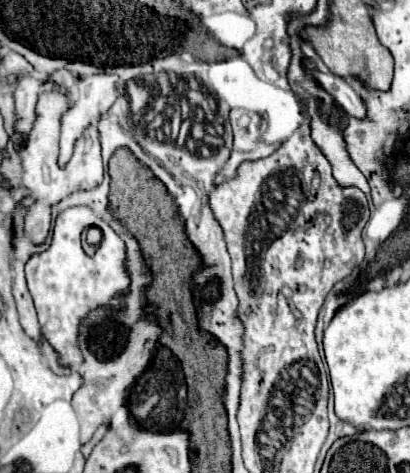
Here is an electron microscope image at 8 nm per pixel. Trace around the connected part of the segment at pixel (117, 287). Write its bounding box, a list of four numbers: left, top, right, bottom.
[25,208,129,366]

